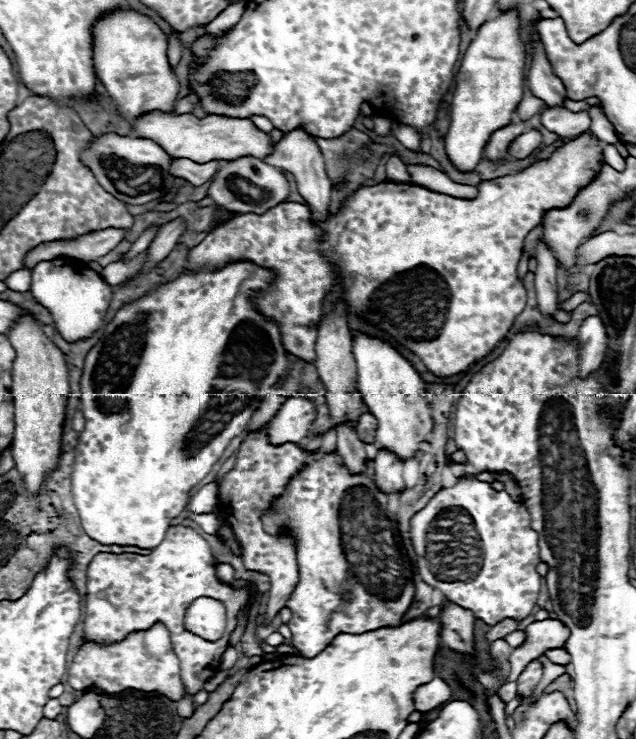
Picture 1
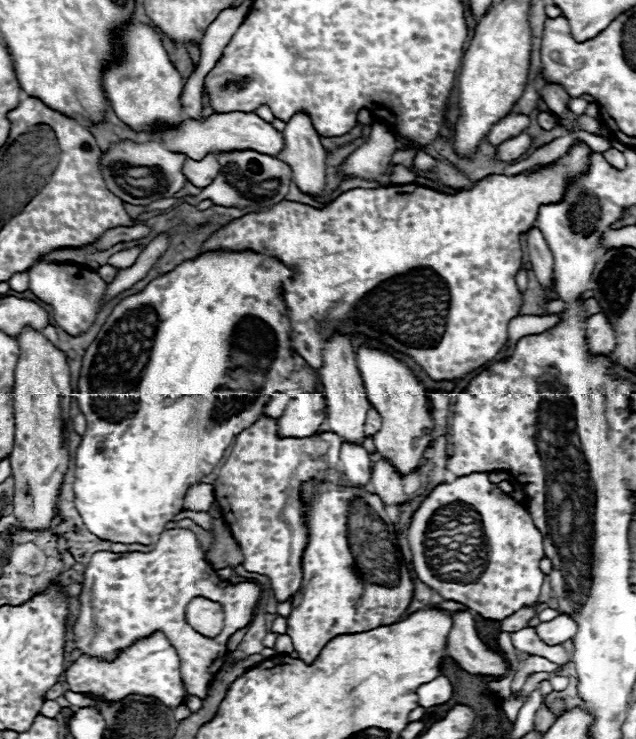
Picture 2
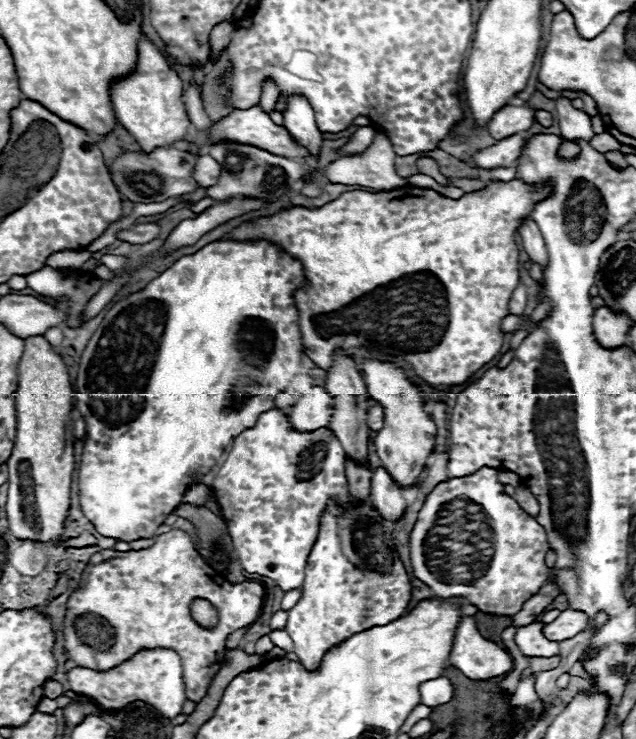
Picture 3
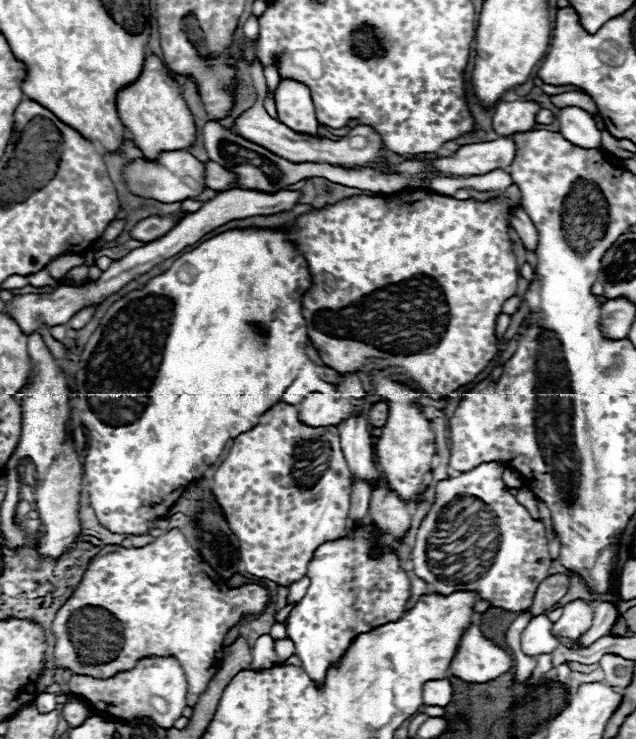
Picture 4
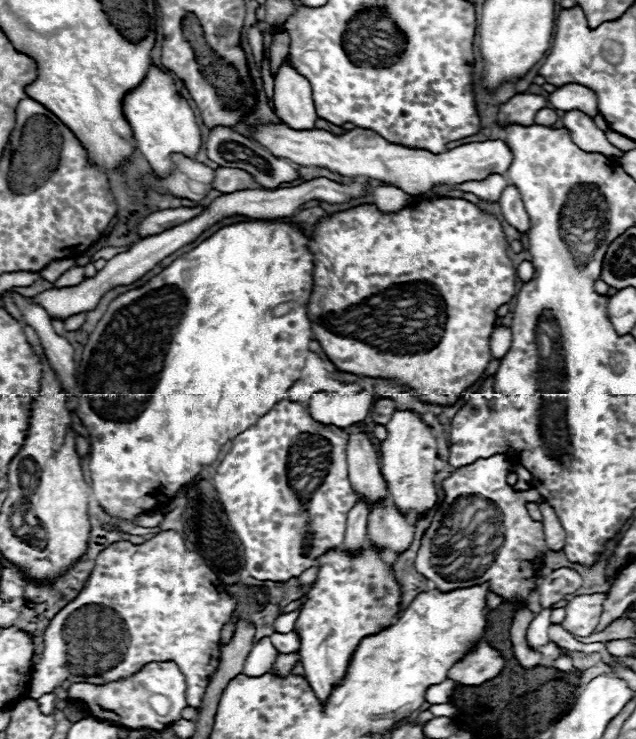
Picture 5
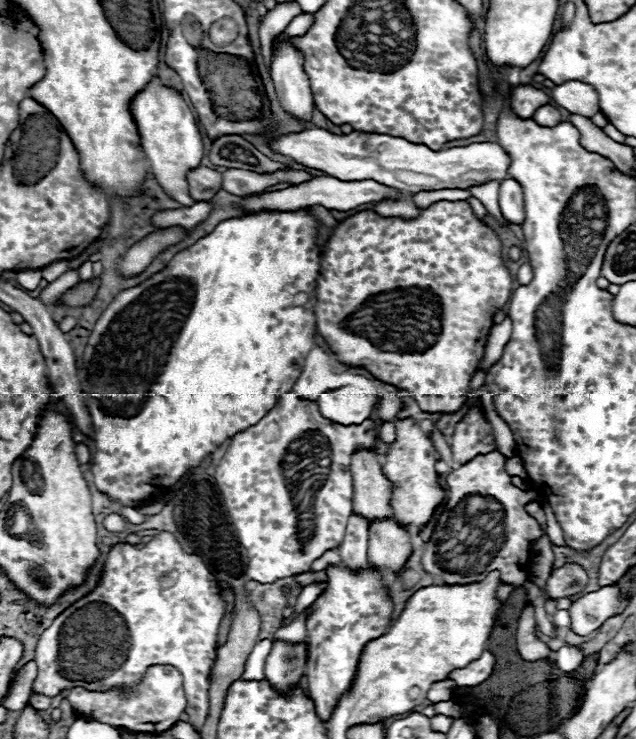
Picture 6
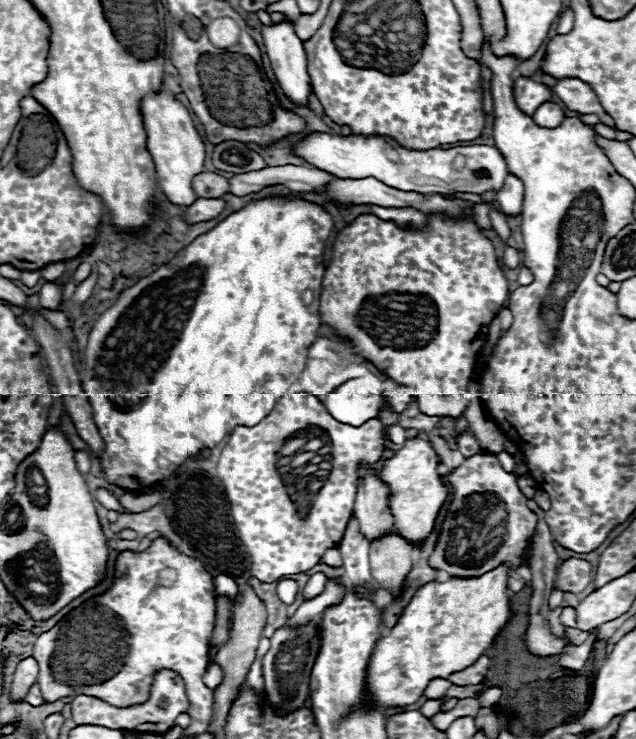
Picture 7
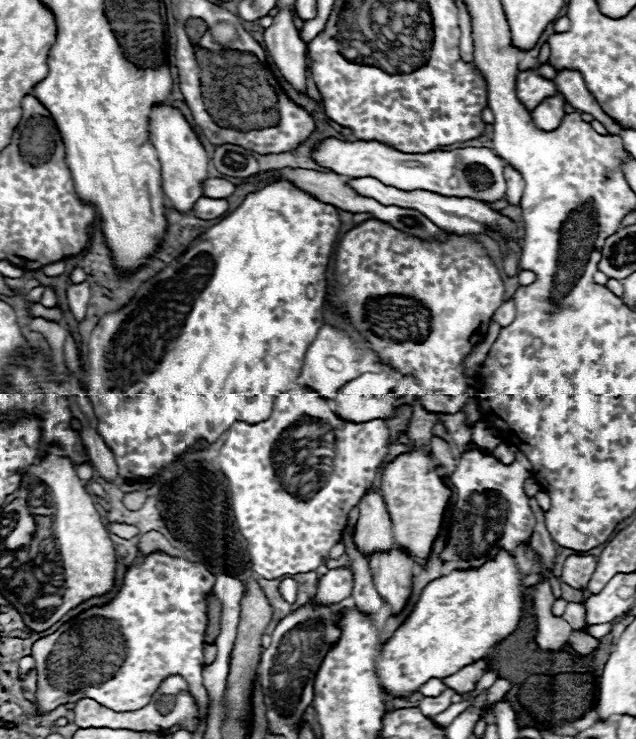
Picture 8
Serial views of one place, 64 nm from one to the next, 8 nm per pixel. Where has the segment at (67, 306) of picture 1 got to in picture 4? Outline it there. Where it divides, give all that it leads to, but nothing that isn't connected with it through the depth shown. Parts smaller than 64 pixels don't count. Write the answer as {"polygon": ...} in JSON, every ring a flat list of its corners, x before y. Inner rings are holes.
{"polygon":[[40,270,40,272,32,274,32,276,28,276,28,280,30,280,32,286,52,286,52,288,60,286,60,282,54,280,46,270]]}

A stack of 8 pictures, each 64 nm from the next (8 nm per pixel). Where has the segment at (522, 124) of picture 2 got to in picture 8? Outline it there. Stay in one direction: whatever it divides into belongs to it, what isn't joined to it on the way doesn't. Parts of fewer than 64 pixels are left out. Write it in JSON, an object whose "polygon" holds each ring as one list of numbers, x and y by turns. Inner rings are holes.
{"polygon":[[522,70,516,76,516,94,520,102,532,112,532,108,536,108,540,100,556,94,556,84,542,78,536,70]]}

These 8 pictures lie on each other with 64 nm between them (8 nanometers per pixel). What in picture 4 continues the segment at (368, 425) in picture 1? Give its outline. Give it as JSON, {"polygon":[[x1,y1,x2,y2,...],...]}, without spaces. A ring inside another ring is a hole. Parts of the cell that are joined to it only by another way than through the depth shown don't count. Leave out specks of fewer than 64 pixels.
{"polygon":[[376,402,372,406,372,410,368,412,368,420,376,428,382,428,386,424,386,418,388,418,388,404,386,402]]}

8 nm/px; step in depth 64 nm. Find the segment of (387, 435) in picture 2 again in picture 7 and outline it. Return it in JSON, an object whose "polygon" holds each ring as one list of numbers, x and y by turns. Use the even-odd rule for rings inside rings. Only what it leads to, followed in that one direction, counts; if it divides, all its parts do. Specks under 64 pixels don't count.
{"polygon":[[414,438,404,442,404,446,390,460,384,460,380,472,380,478,390,488,388,506,392,508,394,530,400,536,404,536,404,540,416,546,420,546,430,536,434,520,450,494,450,490,442,484,442,478,436,474,436,466,438,466,438,456,430,446,430,442]]}

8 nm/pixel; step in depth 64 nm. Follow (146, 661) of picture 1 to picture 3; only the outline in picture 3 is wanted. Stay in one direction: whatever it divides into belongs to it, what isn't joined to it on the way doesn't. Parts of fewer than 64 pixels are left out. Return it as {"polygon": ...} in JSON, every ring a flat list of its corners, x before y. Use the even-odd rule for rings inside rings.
{"polygon":[[142,650,138,652,132,660,126,664,120,664,108,672,94,672,88,668,72,668,68,672,68,684,70,690,92,698,102,710,124,710,132,702,146,702,160,716,174,720,186,702,184,694,184,676,182,676,182,666,180,658,174,650]]}

